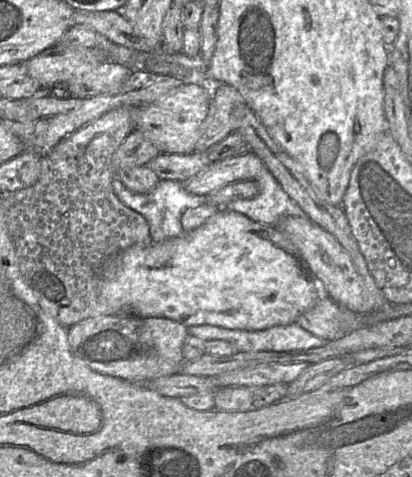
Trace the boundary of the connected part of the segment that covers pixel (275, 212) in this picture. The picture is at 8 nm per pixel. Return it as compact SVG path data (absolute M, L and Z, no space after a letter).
M266 166L253 180L258 186L256 196L235 200L222 208L241 213L257 223L267 225L277 225L286 216L307 218L305 212L282 189Z

